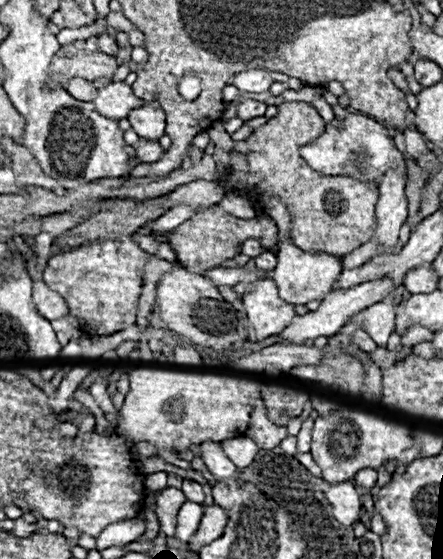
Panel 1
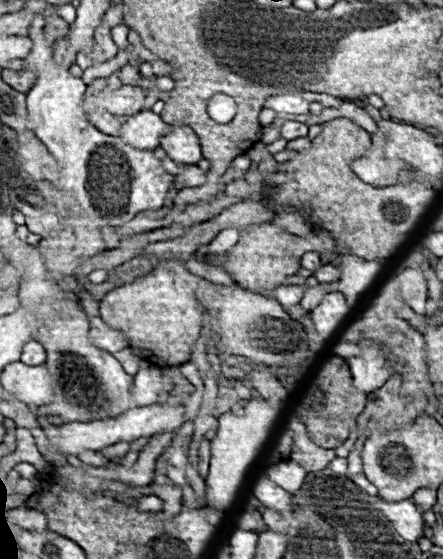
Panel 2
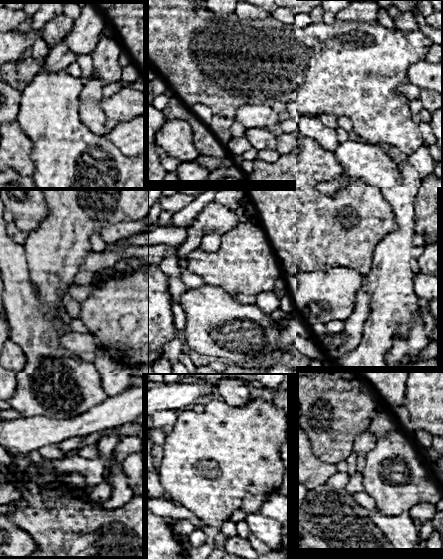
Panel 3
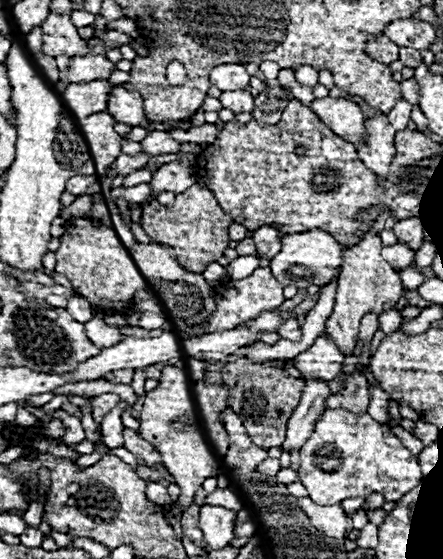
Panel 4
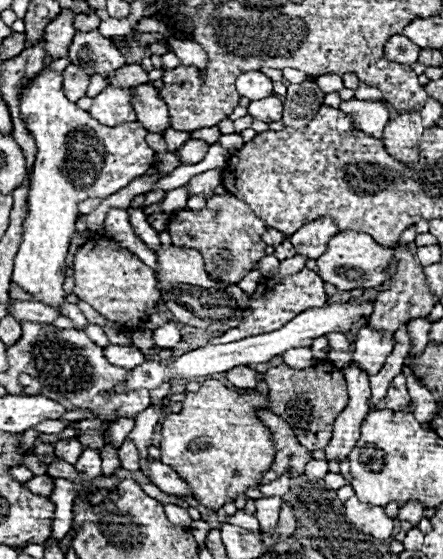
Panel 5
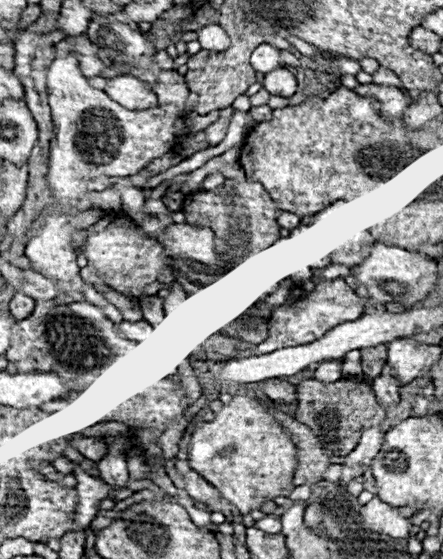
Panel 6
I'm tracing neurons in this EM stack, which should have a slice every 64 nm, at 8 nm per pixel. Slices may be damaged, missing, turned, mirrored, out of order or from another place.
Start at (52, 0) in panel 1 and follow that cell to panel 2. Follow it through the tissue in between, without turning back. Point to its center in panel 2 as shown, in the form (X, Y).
(65, 53)

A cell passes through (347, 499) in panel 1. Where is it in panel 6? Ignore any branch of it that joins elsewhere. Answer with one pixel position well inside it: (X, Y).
(375, 515)

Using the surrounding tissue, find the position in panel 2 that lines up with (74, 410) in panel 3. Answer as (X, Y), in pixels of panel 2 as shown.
(111, 416)

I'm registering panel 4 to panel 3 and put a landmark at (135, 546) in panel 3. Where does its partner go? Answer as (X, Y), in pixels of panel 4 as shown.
(112, 501)

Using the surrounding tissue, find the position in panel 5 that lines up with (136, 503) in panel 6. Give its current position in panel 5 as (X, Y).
(113, 504)

